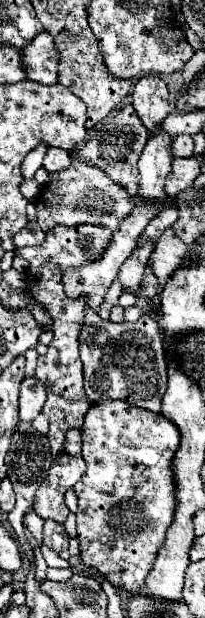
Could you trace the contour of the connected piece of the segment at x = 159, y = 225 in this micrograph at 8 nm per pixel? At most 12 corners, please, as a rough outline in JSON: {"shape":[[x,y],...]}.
{"shape":[[178,207],[162,209],[148,223],[144,237],[152,241],[178,221]]}

